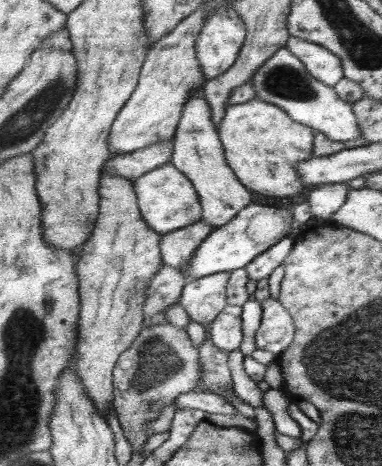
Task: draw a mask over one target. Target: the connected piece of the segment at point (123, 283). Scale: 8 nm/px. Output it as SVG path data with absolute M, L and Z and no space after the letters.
M105 175L101 179L100 187L100 216L96 221L92 236L84 242L84 252L81 253L76 272L80 278L80 323L78 325L78 353L80 360L77 362L81 382L89 396L97 403L97 410L105 415L108 421L115 423L114 398L116 386L113 385L114 369L120 360L120 355L127 351L137 336L145 328L144 303L147 300L149 284L156 276L160 267L165 264L164 256L160 250L162 234L149 227L142 216L138 204L137 192L134 183L123 177Z

